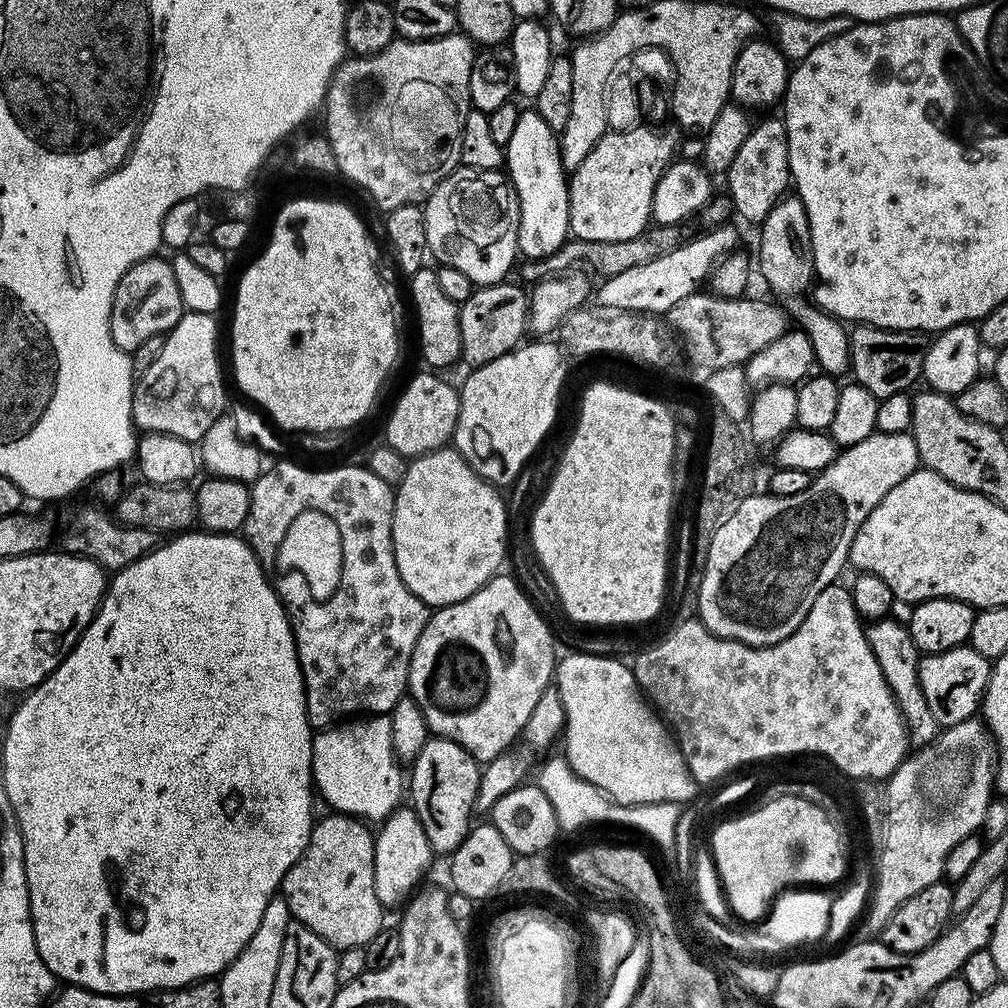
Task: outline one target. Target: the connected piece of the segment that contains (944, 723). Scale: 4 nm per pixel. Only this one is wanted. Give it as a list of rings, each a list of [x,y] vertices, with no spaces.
[[[970,646],[921,655],[918,678],[922,682],[922,694],[926,694],[926,702],[941,729],[958,726],[958,722],[971,720],[981,711],[992,665],[993,661],[982,658]]]

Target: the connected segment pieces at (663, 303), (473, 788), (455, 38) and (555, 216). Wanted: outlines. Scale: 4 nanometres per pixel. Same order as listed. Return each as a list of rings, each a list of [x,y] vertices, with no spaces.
[[[729,222],[720,228],[705,231],[704,236],[693,235],[674,254],[662,254],[662,258],[654,258],[654,262],[645,262],[642,266],[634,266],[631,270],[622,270],[622,274],[614,274],[603,281],[600,289],[595,289],[594,300],[604,310],[618,312],[642,312],[645,314],[667,314],[682,298],[693,296],[701,287],[700,284],[709,279],[713,268],[725,256],[737,251],[740,245],[740,232],[735,223]]]
[[[429,738],[416,759],[411,761],[410,768],[410,807],[421,820],[433,853],[450,854],[462,838],[466,838],[474,823],[482,779],[481,765],[465,748],[458,746],[458,742]]]
[[[453,34],[434,38],[433,40],[405,40],[397,38],[392,41],[386,50],[382,50],[373,56],[352,56],[345,59],[336,67],[336,73],[332,75],[332,81],[328,83],[328,95],[326,97],[326,109],[328,113],[324,116],[326,135],[334,158],[340,167],[339,175],[353,180],[364,192],[372,195],[372,200],[383,210],[391,210],[398,206],[407,204],[423,205],[432,192],[447,178],[451,172],[461,167],[460,155],[462,154],[462,130],[466,126],[466,118],[472,108],[470,98],[470,70],[472,62],[478,55],[477,49],[471,40],[463,34]]]
[[[534,110],[521,111],[517,118],[514,134],[506,145],[506,175],[512,181],[512,188],[518,198],[520,207],[520,221],[518,222],[518,242],[516,243],[519,255],[528,260],[545,260],[554,254],[569,239],[570,210],[568,209],[568,182],[569,177],[564,176],[566,161],[560,150],[560,141],[557,133],[542,122],[542,118]]]

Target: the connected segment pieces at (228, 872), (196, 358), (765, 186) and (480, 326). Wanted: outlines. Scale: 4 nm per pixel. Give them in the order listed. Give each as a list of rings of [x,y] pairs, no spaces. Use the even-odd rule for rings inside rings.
[[[185,530],[185,531],[181,531],[181,532],[180,532],[180,533],[179,533],[179,534],[176,534],[176,535],[173,535],[173,536],[172,536],[172,537],[171,537],[171,538],[168,538],[168,539],[170,539],[170,540],[168,540],[168,541],[166,541],[166,542],[165,542],[165,544],[164,544],[164,541],[163,541],[163,543],[161,543],[161,544],[160,544],[160,545],[159,545],[159,546],[157,546],[157,547],[156,547],[156,549],[155,549],[155,550],[153,550],[153,552],[151,552],[151,553],[150,553],[150,554],[146,554],[146,555],[145,555],[145,556],[143,556],[143,557],[142,557],[142,558],[138,558],[138,562],[134,562],[134,563],[133,563],[133,564],[131,564],[131,565],[130,565],[130,566],[126,566],[126,567],[125,567],[125,568],[123,568],[123,570],[121,570],[121,572],[117,572],[117,573],[115,573],[115,575],[113,575],[113,576],[112,576],[112,577],[111,577],[111,579],[109,579],[109,581],[108,581],[108,588],[107,588],[107,589],[106,589],[106,590],[105,590],[105,592],[104,592],[104,601],[103,601],[103,602],[101,602],[101,604],[100,604],[100,608],[99,608],[99,610],[98,610],[98,611],[97,611],[97,612],[96,612],[96,617],[95,617],[95,618],[94,618],[94,619],[92,619],[92,621],[91,621],[91,622],[90,622],[90,626],[89,626],[89,627],[88,627],[88,628],[87,628],[87,630],[86,630],[86,631],[84,631],[84,633],[83,633],[83,634],[81,634],[81,635],[80,635],[80,641],[79,641],[79,642],[77,642],[77,644],[76,644],[76,645],[75,645],[75,646],[74,646],[74,647],[72,647],[72,649],[71,649],[71,650],[70,650],[70,654],[66,654],[66,658],[65,658],[65,659],[64,659],[64,660],[63,660],[63,662],[61,662],[61,664],[59,664],[59,665],[58,665],[58,666],[57,666],[57,667],[56,667],[56,669],[55,669],[55,670],[54,670],[54,671],[53,671],[53,672],[52,672],[52,673],[51,673],[51,674],[49,674],[49,675],[48,675],[48,677],[47,677],[47,678],[46,678],[46,679],[45,679],[45,680],[43,680],[43,681],[42,681],[42,683],[40,683],[40,685],[39,685],[39,686],[38,686],[38,687],[36,687],[36,688],[34,688],[34,689],[31,689],[31,691],[29,691],[29,692],[28,692],[28,693],[27,693],[27,695],[25,695],[25,696],[24,696],[24,697],[23,697],[23,699],[21,699],[21,700],[24,700],[24,699],[25,699],[25,700],[24,700],[24,701],[22,701],[22,702],[21,702],[21,704],[20,704],[20,705],[18,705],[18,706],[17,706],[17,708],[16,708],[16,709],[14,709],[14,710],[13,710],[13,712],[12,712],[12,717],[10,717],[10,718],[9,718],[9,720],[8,720],[8,729],[6,729],[6,730],[5,730],[5,732],[4,732],[4,768],[2,768],[2,774],[3,774],[3,775],[4,775],[4,777],[5,777],[5,778],[6,778],[6,794],[10,794],[10,806],[11,806],[11,807],[12,807],[12,813],[14,813],[14,815],[15,815],[15,816],[16,816],[16,823],[17,823],[17,824],[19,824],[19,826],[20,826],[20,833],[21,833],[21,834],[22,834],[22,838],[23,838],[23,839],[24,839],[24,845],[25,845],[25,846],[26,846],[26,858],[25,858],[25,859],[24,859],[24,861],[25,861],[25,862],[26,862],[26,882],[27,882],[27,883],[28,883],[28,893],[29,893],[29,894],[30,894],[30,914],[31,914],[31,915],[32,915],[32,925],[33,925],[33,926],[34,926],[34,938],[35,938],[35,939],[36,939],[36,945],[37,945],[37,946],[38,946],[38,954],[42,954],[42,962],[46,962],[46,966],[47,966],[47,967],[48,967],[48,968],[49,968],[49,969],[50,969],[50,970],[51,970],[51,972],[52,972],[52,974],[53,974],[53,976],[55,976],[55,977],[56,977],[56,979],[57,979],[57,981],[60,981],[60,982],[63,982],[63,983],[64,983],[64,984],[65,984],[65,985],[70,985],[70,984],[76,984],[76,985],[78,985],[78,987],[80,987],[80,988],[85,988],[85,989],[86,989],[86,990],[94,990],[94,991],[95,991],[95,992],[105,992],[105,993],[106,993],[106,994],[110,994],[110,995],[111,995],[111,996],[115,996],[115,995],[117,995],[117,994],[141,994],[141,993],[140,993],[140,992],[153,992],[153,994],[159,994],[159,993],[161,993],[161,992],[163,992],[163,991],[165,991],[165,990],[167,990],[167,989],[169,989],[169,988],[184,988],[184,987],[186,987],[186,986],[187,986],[187,984],[195,984],[195,983],[196,983],[196,981],[197,981],[197,980],[207,980],[207,979],[209,979],[209,978],[216,978],[216,977],[219,977],[219,975],[220,975],[220,973],[221,973],[221,972],[223,972],[223,971],[224,971],[224,969],[226,969],[226,968],[228,968],[228,967],[229,967],[229,966],[230,966],[230,962],[234,962],[234,958],[238,958],[238,954],[239,954],[239,953],[240,953],[240,952],[241,952],[241,950],[242,950],[242,949],[244,949],[244,947],[245,947],[245,946],[246,946],[246,942],[250,942],[250,938],[254,938],[254,930],[258,930],[258,922],[262,922],[262,914],[263,914],[263,913],[264,913],[264,911],[265,911],[265,910],[266,910],[266,906],[267,906],[267,905],[268,905],[268,904],[269,904],[269,902],[270,902],[270,901],[272,901],[272,897],[273,897],[273,896],[275,896],[275,895],[277,895],[277,892],[278,892],[278,889],[279,889],[279,887],[280,887],[280,882],[281,882],[281,880],[283,880],[283,879],[284,879],[284,875],[285,875],[285,874],[286,874],[286,870],[290,870],[290,866],[294,866],[294,862],[298,862],[298,858],[299,858],[299,857],[300,857],[300,855],[302,855],[302,853],[304,853],[304,851],[305,851],[305,850],[306,850],[306,846],[307,846],[307,845],[308,845],[308,839],[309,839],[309,838],[310,838],[310,834],[311,834],[311,833],[312,833],[312,825],[313,825],[313,823],[314,823],[314,815],[313,815],[313,816],[312,816],[312,796],[313,796],[313,800],[314,800],[314,781],[313,781],[313,778],[312,778],[312,737],[313,737],[313,735],[314,735],[314,729],[313,729],[313,727],[312,727],[312,725],[311,725],[311,724],[309,724],[309,722],[308,722],[308,711],[307,711],[307,710],[306,710],[306,694],[305,694],[305,693],[304,693],[304,679],[303,679],[303,678],[302,678],[302,670],[301,670],[301,669],[300,669],[300,663],[299,663],[299,662],[298,662],[298,654],[297,654],[297,653],[296,653],[296,640],[295,640],[295,639],[294,639],[294,638],[293,638],[293,637],[292,637],[292,625],[291,625],[291,624],[289,624],[289,622],[288,622],[288,614],[287,614],[287,612],[285,612],[285,610],[284,610],[284,606],[283,606],[283,604],[281,604],[281,603],[280,603],[280,598],[279,598],[279,596],[277,596],[277,594],[276,594],[276,592],[275,592],[275,590],[274,590],[274,589],[272,589],[272,585],[271,585],[271,583],[270,583],[270,581],[269,581],[269,579],[268,579],[268,577],[267,577],[267,576],[265,576],[265,574],[264,574],[264,568],[263,568],[263,567],[262,567],[262,566],[261,566],[261,565],[260,565],[260,563],[259,563],[259,562],[258,562],[258,558],[257,558],[257,557],[256,557],[256,556],[255,556],[255,555],[254,555],[254,553],[252,553],[252,548],[251,548],[251,547],[250,547],[250,546],[249,546],[249,545],[248,545],[248,542],[247,542],[247,540],[245,540],[245,539],[243,539],[243,538],[241,538],[241,537],[240,537],[240,536],[239,536],[239,535],[236,535],[236,534],[225,534],[225,533],[222,533],[222,532],[206,532],[206,531],[203,531],[203,530]]]
[[[185,311],[183,318],[167,333],[154,364],[133,387],[132,422],[141,433],[161,432],[198,442],[216,419],[225,415],[226,390],[216,352],[214,319],[212,314]]]
[[[783,119],[753,123],[750,134],[746,134],[746,142],[742,142],[738,154],[734,154],[734,162],[730,162],[726,173],[726,192],[732,198],[735,215],[753,226],[763,224],[766,214],[770,214],[789,191],[791,178],[788,131]]]
[[[501,282],[477,287],[470,294],[470,298],[466,298],[466,302],[459,305],[458,326],[462,334],[460,360],[468,363],[469,369],[481,368],[486,366],[486,362],[494,362],[494,358],[502,358],[502,354],[513,352],[525,339],[524,332],[529,331],[529,289],[508,283]]]

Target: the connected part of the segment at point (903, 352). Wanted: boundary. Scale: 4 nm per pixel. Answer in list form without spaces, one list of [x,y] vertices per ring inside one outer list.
[[[856,324],[853,329],[848,337],[851,379],[870,390],[877,400],[890,398],[890,394],[908,392],[911,384],[921,379],[923,359],[926,358],[930,343],[925,333],[876,328],[873,324]]]

